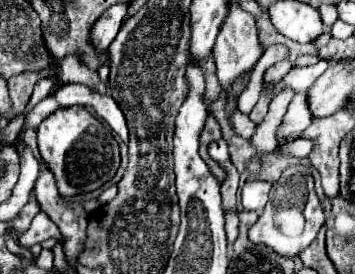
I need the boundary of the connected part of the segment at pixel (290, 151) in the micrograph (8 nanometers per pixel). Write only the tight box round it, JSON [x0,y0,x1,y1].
[278,138,314,157]

